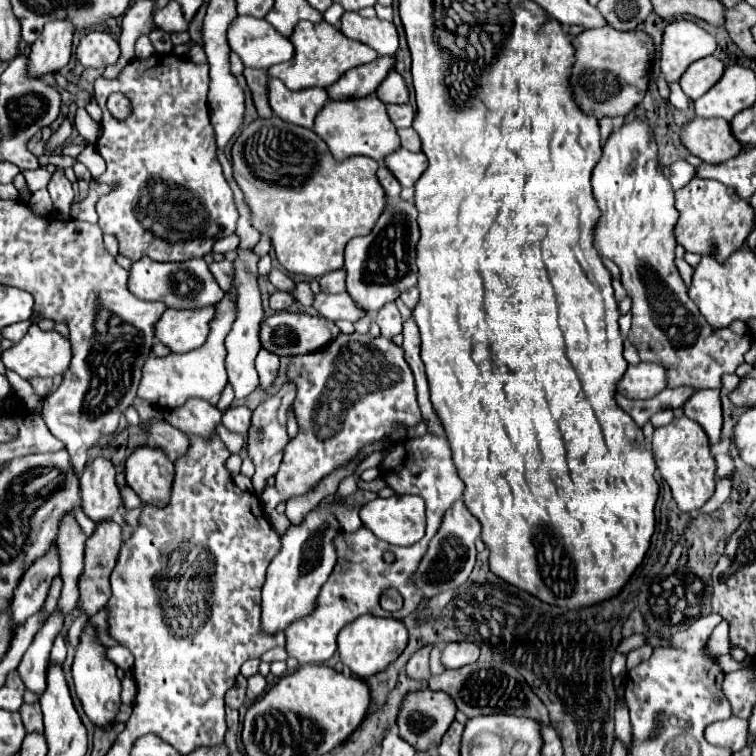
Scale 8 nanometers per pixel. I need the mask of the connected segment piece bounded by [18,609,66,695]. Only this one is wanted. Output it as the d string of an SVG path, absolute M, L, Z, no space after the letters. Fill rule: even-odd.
M56 609L44 623L44 627L36 633L32 645L28 647L28 651L24 653L20 665L18 665L18 673L26 685L28 691L32 693L44 693L46 689L46 667L48 667L48 657L50 657L50 649L52 643L56 639L56 635L62 631L64 625L64 615Z

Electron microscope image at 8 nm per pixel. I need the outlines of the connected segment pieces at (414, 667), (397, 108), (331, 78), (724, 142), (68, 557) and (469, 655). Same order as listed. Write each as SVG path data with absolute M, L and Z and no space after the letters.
M432 645L420 647L420 649L410 657L410 661L406 663L406 673L408 673L412 679L430 679L430 667L428 667L430 649L432 649Z
M408 103L406 105L388 105L388 115L398 129L410 127L412 119L414 119L414 109Z
M300 21L290 37L296 55L292 61L288 63L280 63L268 69L268 73L276 79L280 79L288 89L292 91L300 91L300 89L310 89L310 87L330 87L334 85L348 69L366 65L370 61L374 61L378 57L378 53L358 41L346 39L344 35L340 35L340 31L336 27L332 27L330 23L322 21L322 23L310 23L310 21Z
M692 119L682 131L684 147L706 163L720 163L736 157L742 151L732 135L730 123L724 119Z
M74 511L60 521L60 533L56 539L58 551L60 551L60 563L62 563L62 595L60 595L60 611L68 615L74 611L76 601L78 601L78 579L82 571L82 557L84 557L84 543L86 537L80 533L80 525L76 525Z
M454 641L448 643L442 651L442 663L448 669L460 669L464 665L474 663L480 657L480 647L470 641Z

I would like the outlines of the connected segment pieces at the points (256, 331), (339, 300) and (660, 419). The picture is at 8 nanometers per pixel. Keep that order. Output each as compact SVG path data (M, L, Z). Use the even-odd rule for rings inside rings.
M236 249L238 257L234 259L234 279L232 285L236 289L236 321L232 331L226 337L226 371L228 381L234 387L236 399L246 399L258 385L258 373L254 369L254 359L260 351L260 325L264 321L264 309L260 301L260 287L258 287L258 255L252 249Z
M318 293L314 295L314 305L312 305L320 317L330 319L330 321L340 321L340 319L348 319L348 321L358 321L360 317L364 317L366 313L362 309L358 309L354 305L354 301L348 297L348 293L340 293L340 295L326 295L326 293Z
M663 409L662 411L657 412L654 414L650 421L654 428L661 427L664 425L668 425L670 421L674 418L673 410L672 409Z

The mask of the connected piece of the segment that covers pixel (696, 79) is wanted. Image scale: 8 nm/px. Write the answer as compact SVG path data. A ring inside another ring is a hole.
M714 55L704 57L686 69L686 73L680 79L680 87L694 101L702 97L716 81L720 81L720 77L724 75L724 69L726 65Z

